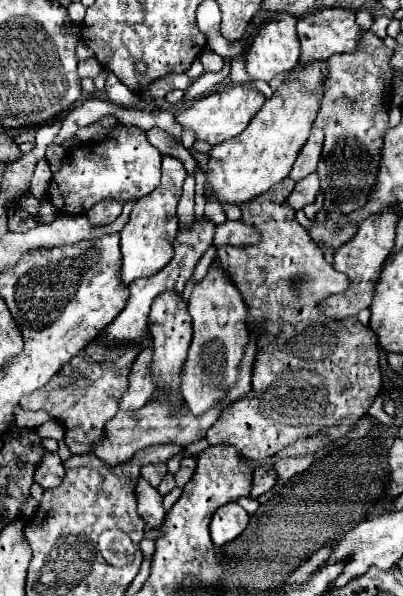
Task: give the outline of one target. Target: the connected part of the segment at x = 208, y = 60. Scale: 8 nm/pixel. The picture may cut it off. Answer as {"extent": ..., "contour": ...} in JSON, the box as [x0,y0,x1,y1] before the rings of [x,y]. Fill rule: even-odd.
{"extent":[199,51,223,73],"contour":[[[203,51],[199,59],[201,59],[205,71],[213,71],[213,73],[217,73],[217,71],[223,69],[223,59],[221,59],[219,55],[215,55],[213,51]]]}

